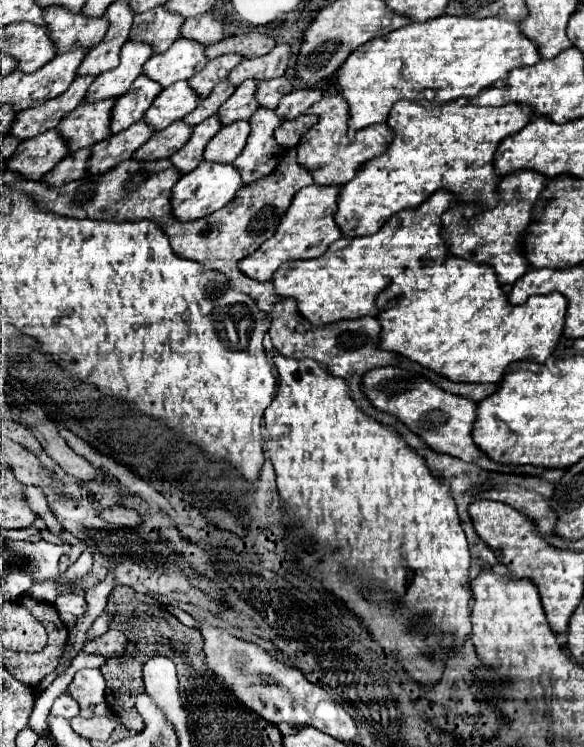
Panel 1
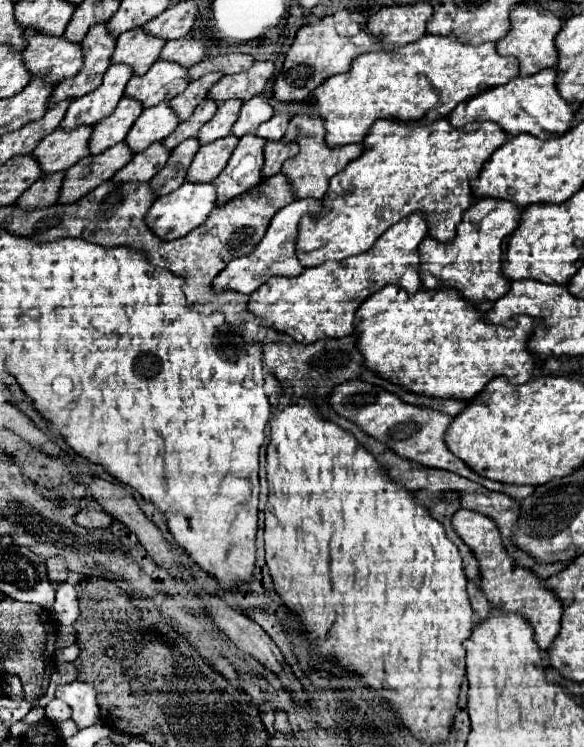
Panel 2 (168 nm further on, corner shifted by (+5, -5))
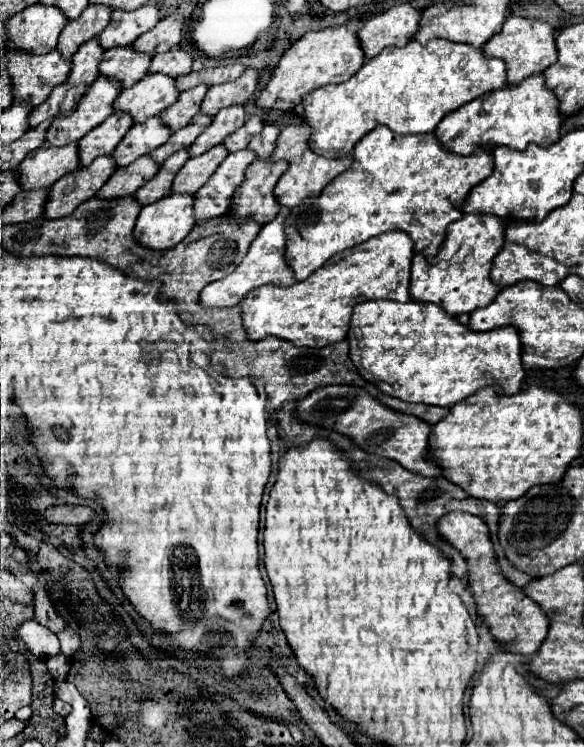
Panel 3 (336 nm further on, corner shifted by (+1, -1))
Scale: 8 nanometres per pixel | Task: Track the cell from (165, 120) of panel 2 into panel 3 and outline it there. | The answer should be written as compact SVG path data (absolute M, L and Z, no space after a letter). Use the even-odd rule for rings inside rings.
M160 115L144 121L144 123L136 123L126 135L124 139L118 143L118 147L114 149L112 157L116 159L118 167L130 165L132 161L136 161L140 155L150 153L152 149L160 147L162 143L168 141L168 137L172 135L170 127L166 127L160 119Z

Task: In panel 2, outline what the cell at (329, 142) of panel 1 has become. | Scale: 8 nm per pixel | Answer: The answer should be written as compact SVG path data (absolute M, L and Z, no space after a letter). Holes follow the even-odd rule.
M298 115L292 117L288 123L288 131L284 135L286 143L298 143L300 153L294 159L288 159L282 167L282 173L286 175L294 199L322 199L326 189L328 189L328 181L344 169L344 165L348 165L350 161L354 161L356 157L362 155L364 145L342 145L342 147L326 147L324 143L324 121L320 117L308 117L308 115Z

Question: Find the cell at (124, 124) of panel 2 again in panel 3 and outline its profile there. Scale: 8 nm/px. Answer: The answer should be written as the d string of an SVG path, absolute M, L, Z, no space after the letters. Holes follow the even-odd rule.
M116 111L104 123L100 123L90 133L86 133L78 141L80 165L90 165L96 157L110 155L132 125L134 125L134 119L130 117L130 113L126 115L124 111Z

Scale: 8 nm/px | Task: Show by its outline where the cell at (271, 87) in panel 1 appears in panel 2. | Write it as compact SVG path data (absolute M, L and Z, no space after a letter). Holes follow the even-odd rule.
M256 95L254 99L250 99L248 103L242 105L240 111L240 119L236 121L236 125L232 127L232 135L234 137L244 137L248 133L256 133L256 127L264 121L268 121L272 117L272 107L266 99L262 99L260 95Z

